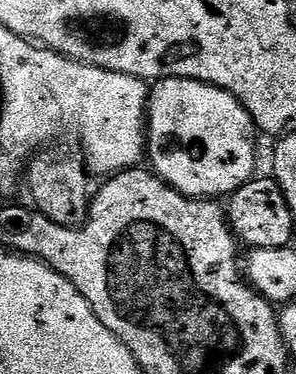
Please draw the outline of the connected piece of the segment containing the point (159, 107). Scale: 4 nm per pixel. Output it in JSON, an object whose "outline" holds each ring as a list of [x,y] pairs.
{"outline":[[[163,77],[151,86],[146,157],[152,160],[152,172],[182,195],[224,199],[252,180],[257,172],[256,137],[256,124],[230,91],[181,77]]]}

